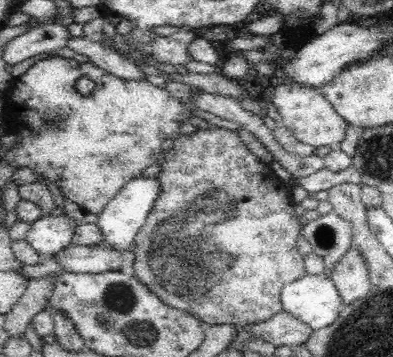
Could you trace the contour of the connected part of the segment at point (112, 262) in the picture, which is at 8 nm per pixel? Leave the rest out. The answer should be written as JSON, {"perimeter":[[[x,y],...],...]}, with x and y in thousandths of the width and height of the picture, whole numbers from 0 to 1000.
{"perimeter":[[[267,681],[242,689],[178,683],[135,714],[153,754],[188,765],[265,765],[267,759],[331,759],[341,742],[338,703],[290,703]]]}

